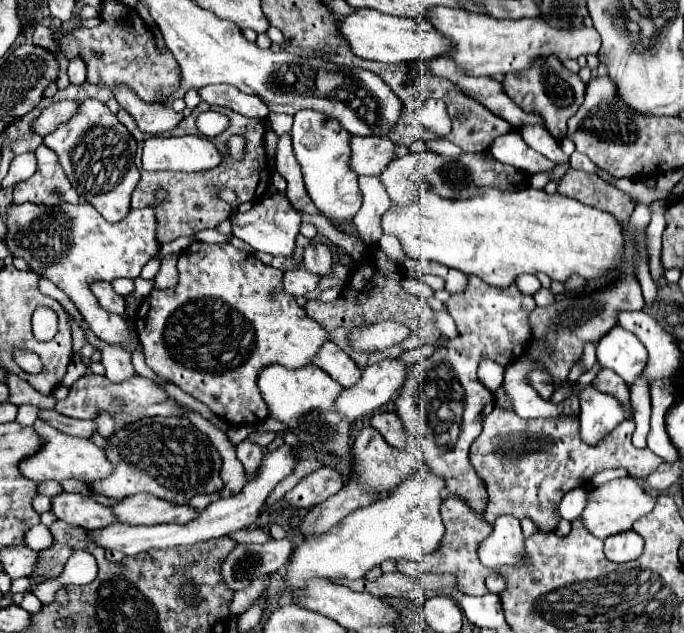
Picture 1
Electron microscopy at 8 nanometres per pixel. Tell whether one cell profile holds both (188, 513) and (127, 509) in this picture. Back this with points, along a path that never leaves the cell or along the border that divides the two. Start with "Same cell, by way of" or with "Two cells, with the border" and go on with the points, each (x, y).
Same cell, by way of (158, 514)

